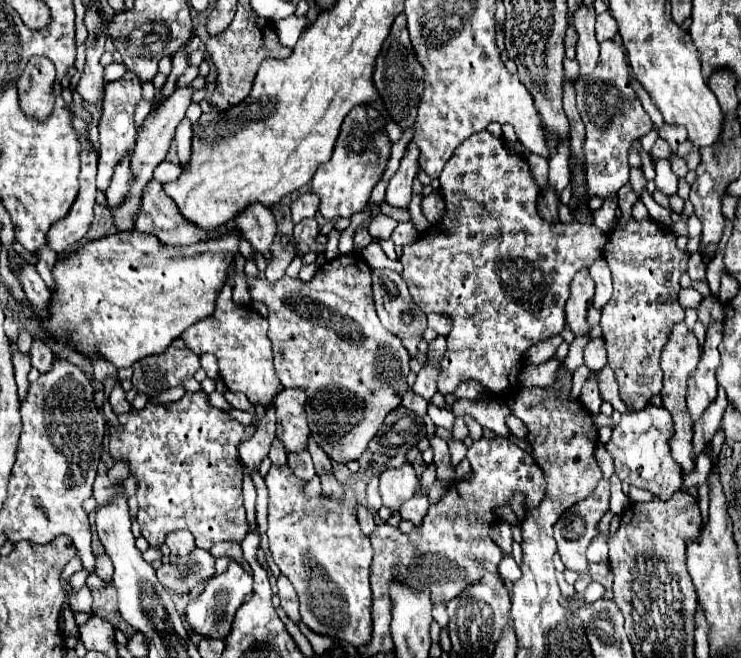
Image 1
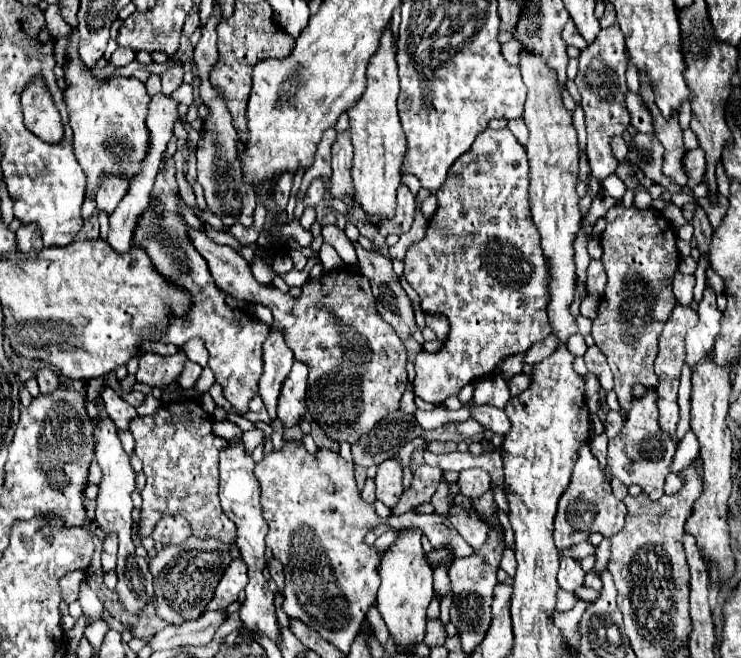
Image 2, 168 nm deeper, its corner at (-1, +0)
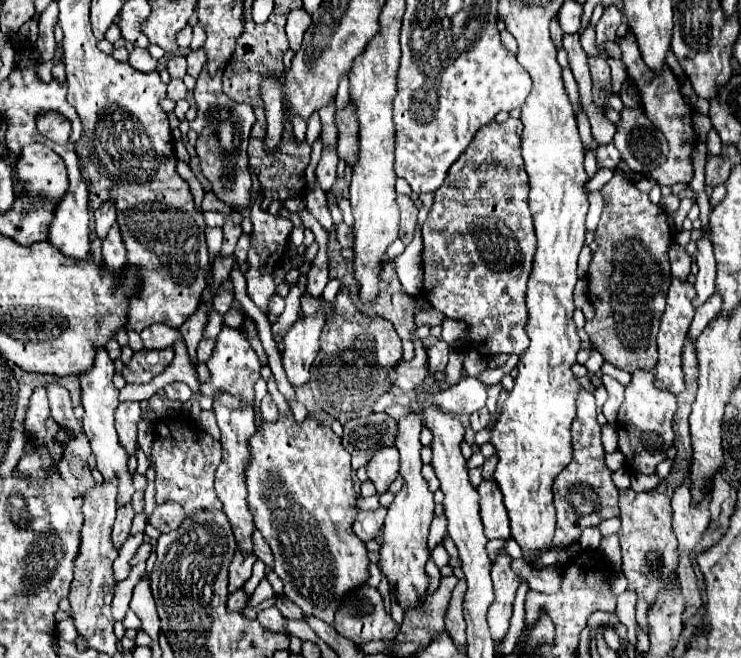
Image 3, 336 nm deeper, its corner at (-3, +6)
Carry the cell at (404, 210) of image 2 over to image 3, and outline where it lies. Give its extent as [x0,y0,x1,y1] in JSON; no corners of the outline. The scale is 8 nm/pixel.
[397,195,417,245]

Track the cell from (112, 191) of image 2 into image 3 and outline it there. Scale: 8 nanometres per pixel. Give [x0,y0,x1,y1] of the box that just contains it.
[95,203,115,239]

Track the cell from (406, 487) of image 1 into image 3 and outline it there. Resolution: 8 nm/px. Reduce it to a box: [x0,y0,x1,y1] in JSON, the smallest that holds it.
[367,447,399,493]

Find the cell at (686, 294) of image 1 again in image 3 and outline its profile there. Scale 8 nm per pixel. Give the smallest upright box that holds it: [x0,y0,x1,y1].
[669,241,691,281]

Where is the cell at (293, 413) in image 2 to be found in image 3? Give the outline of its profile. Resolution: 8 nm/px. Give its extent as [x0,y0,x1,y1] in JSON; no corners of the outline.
[283,309,325,385]

